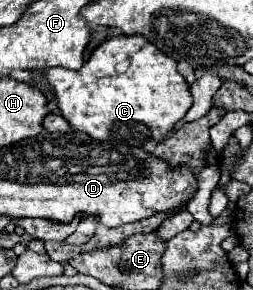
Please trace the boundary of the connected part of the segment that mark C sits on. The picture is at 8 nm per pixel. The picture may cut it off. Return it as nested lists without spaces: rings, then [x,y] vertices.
[[[140,34],[108,38],[80,70],[48,68],[44,74],[56,92],[62,116],[72,128],[104,142],[158,144],[192,106],[192,94],[184,76],[176,70],[176,60],[162,54]]]

